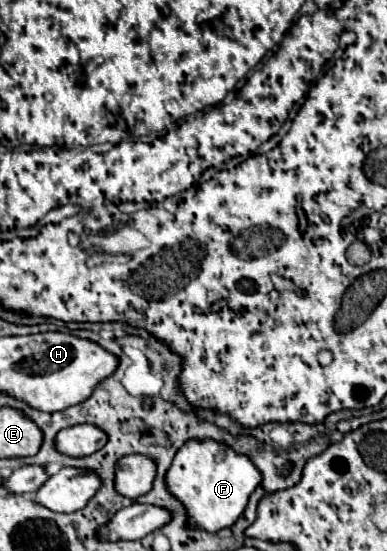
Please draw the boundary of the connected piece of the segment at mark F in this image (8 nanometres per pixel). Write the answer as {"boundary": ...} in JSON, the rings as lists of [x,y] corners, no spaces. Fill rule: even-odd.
{"boundary":[[[189,439],[175,455],[167,473],[167,487],[185,503],[191,525],[211,533],[231,527],[239,519],[251,493],[261,485],[261,481],[263,475],[251,457],[241,455],[233,447],[213,439]]]}

